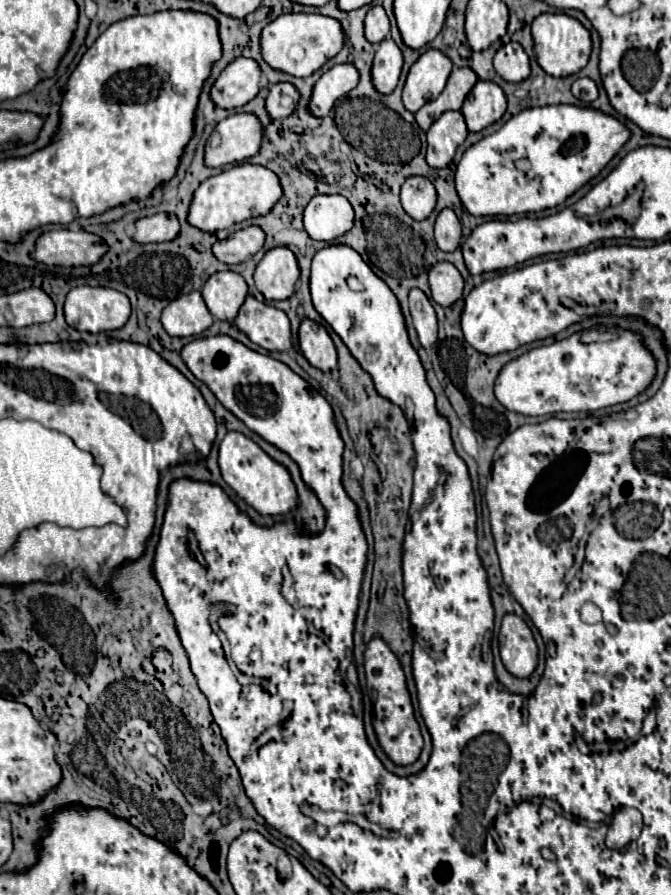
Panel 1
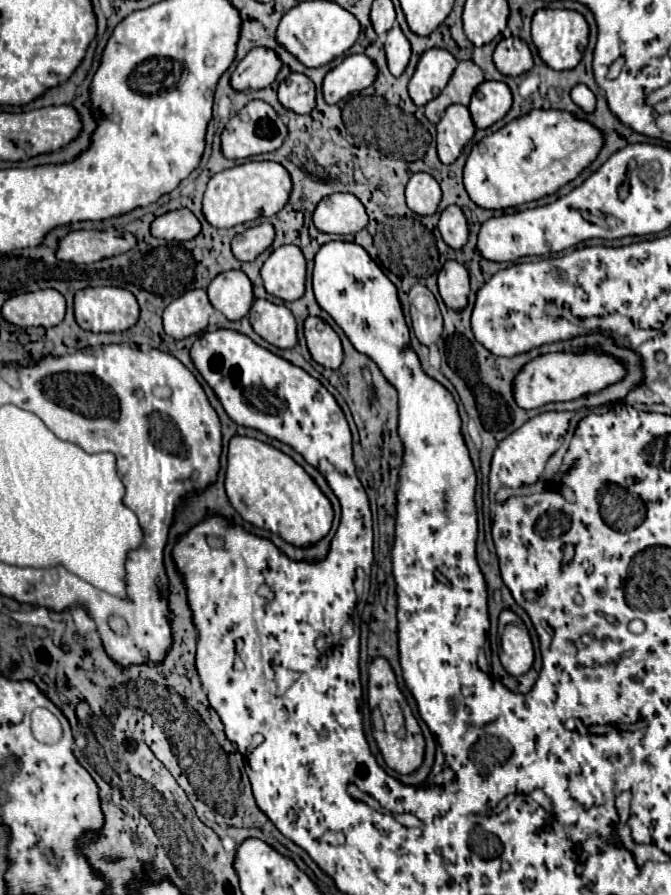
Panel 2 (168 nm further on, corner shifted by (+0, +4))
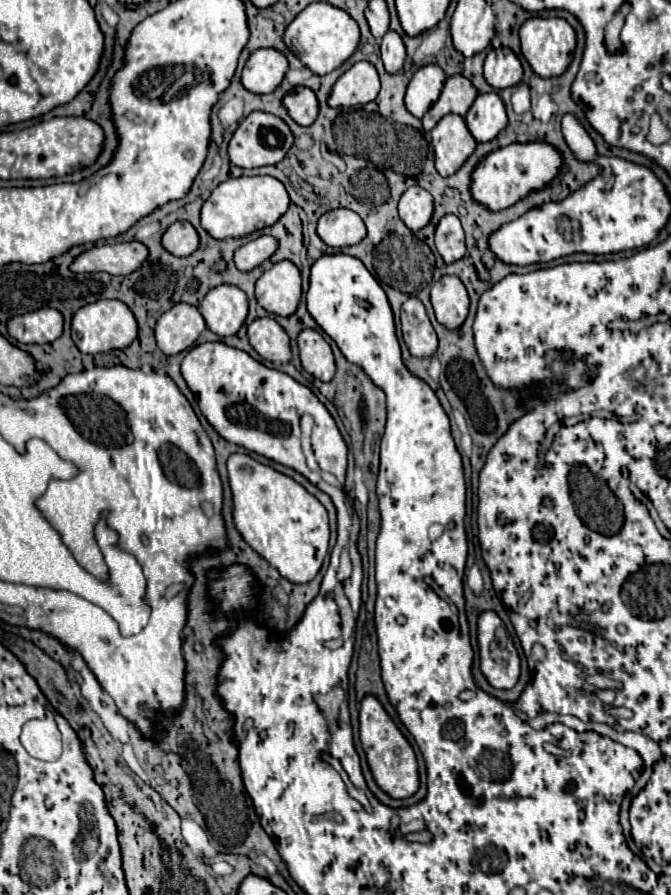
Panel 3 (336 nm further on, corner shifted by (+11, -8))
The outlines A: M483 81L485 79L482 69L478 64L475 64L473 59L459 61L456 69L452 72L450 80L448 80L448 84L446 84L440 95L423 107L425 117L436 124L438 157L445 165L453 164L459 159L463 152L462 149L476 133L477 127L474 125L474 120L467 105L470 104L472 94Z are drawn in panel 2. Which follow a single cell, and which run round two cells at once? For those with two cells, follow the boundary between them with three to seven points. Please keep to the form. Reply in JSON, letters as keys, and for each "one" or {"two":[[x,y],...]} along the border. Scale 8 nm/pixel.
{"A":{"two":[[466,106],[458,103],[452,104],[443,113],[437,124]]}}

